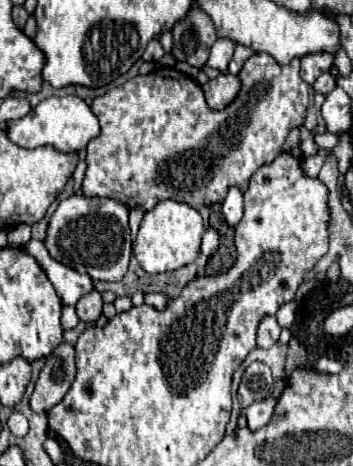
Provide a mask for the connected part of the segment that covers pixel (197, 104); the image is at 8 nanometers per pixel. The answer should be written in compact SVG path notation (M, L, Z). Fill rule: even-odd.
M266 53L252 55L244 63L240 79L242 91L222 111L212 111L204 101L200 85L192 77L172 67L156 69L148 75L136 75L106 95L96 97L90 109L100 121L100 135L88 143L88 169L82 181L84 195L108 197L124 203L130 209L140 207L150 211L158 201L164 199L186 203L194 209L222 203L230 185L238 185L242 191L246 191L252 173L258 167L272 163L278 157L280 145L290 129L304 123L308 109L308 85L300 77L300 59L292 59L290 65L282 67Z

